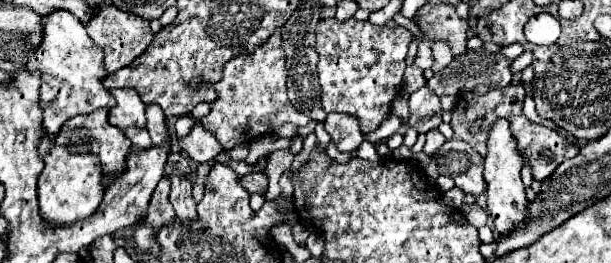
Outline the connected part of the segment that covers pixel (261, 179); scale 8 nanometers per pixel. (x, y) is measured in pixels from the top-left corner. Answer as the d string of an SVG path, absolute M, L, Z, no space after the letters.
M251 172L251 174L241 176L239 184L245 190L249 190L249 192L261 192L261 194L265 194L265 190L267 190L267 176L259 174L259 172Z

